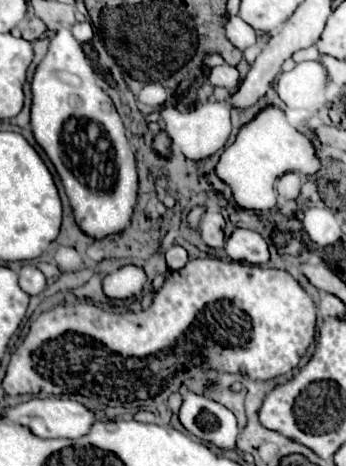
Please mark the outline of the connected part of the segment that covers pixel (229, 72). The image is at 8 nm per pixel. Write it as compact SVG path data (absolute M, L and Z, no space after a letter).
M226 63L220 65L220 67L212 67L212 71L210 71L210 83L216 85L216 87L226 87L228 91L232 91L240 83L238 69L236 67L230 67Z

